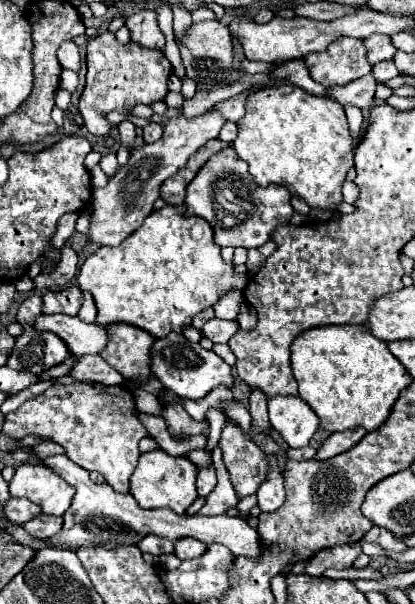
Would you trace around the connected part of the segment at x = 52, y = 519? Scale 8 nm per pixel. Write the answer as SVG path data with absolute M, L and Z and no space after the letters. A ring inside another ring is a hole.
M38 514L36 518L28 520L24 524L24 530L40 540L46 540L50 536L56 536L62 528L62 516L46 516L46 514Z

